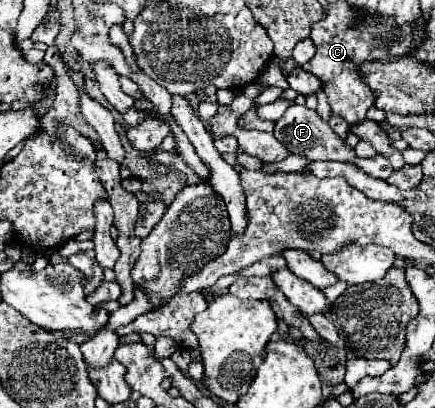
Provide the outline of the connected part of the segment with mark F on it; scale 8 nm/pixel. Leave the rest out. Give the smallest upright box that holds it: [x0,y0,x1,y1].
[273,105,359,163]

